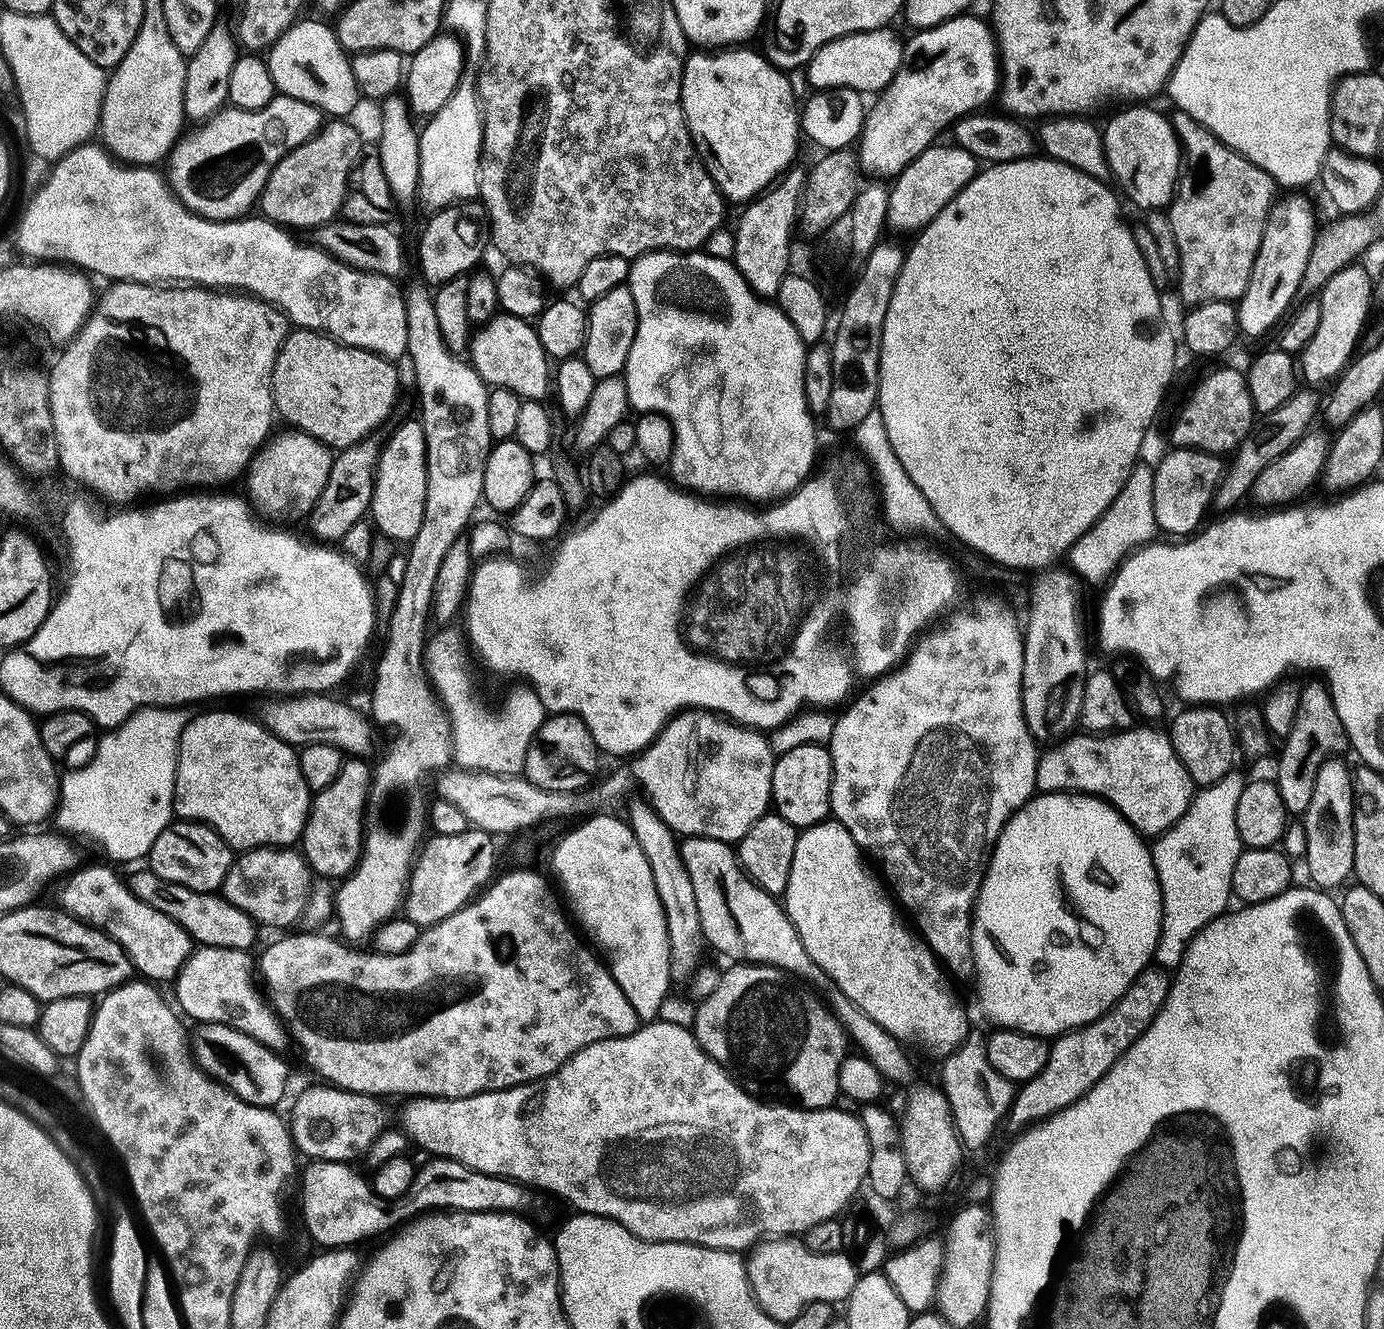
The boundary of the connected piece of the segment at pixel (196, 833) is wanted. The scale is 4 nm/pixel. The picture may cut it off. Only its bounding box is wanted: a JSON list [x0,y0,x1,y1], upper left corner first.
[146,822,234,894]

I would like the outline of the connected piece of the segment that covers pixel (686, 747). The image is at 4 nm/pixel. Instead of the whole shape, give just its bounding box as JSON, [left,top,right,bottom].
[632,709,777,845]

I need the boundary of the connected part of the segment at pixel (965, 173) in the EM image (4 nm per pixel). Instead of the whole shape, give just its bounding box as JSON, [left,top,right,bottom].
[889,143,982,218]

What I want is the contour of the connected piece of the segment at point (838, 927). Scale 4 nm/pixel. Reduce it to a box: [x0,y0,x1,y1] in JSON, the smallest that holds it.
[786,818,970,1058]

